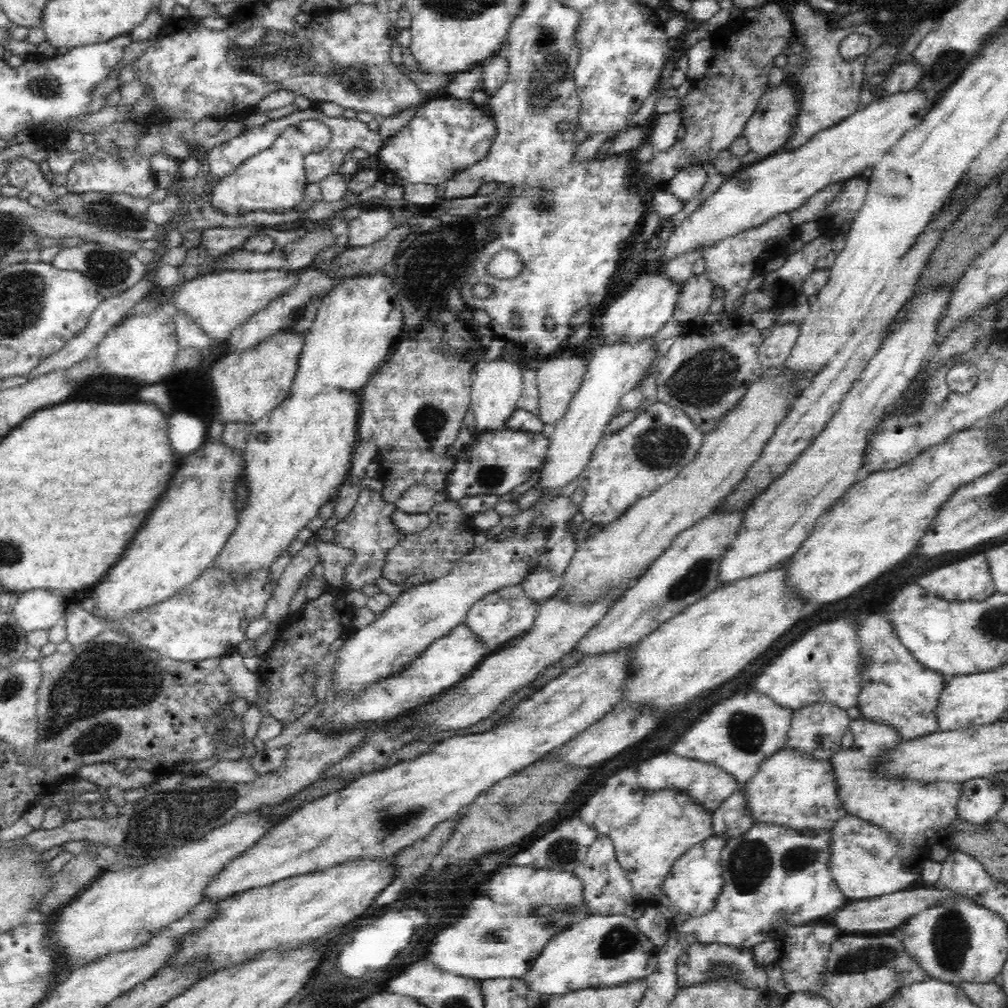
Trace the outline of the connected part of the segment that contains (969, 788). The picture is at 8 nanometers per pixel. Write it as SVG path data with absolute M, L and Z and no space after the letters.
M986 777L973 778L958 783L956 790L956 818L976 825L990 821L1005 799L994 789Z

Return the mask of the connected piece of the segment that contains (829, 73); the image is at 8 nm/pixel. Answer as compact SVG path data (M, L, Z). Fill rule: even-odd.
M796 4L792 8L794 10L789 11L789 20L795 29L805 33L806 49L813 56L811 65L805 72L794 71L792 73L792 78L795 78L804 90L801 101L803 111L797 116L796 128L788 141L790 148L797 149L804 146L815 134L838 126L840 122L863 107L866 102L865 94L862 92L866 57L869 54L875 54L878 50L885 49L885 44L882 33L866 23L832 32L827 30L827 20L825 20L823 12L812 10L808 4ZM849 34L866 34L868 36L868 48L858 56L844 58L840 54L838 46Z

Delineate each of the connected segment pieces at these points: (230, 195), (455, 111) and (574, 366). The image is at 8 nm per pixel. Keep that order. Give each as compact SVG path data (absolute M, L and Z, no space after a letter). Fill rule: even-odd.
M312 119L300 121L297 126L290 125L272 141L270 146L266 146L264 150L248 158L246 162L243 162L230 174L219 178L216 186L213 186L213 194L208 199L217 209L240 217L250 211L268 211L273 213L292 211L300 207L306 200L307 184L310 183L304 171L304 156L312 154L312 152L320 152L330 143L330 128L322 121Z
M449 96L427 99L408 125L383 141L376 152L377 162L380 162L380 169L377 170L379 178L396 186L420 182L442 183L460 166L482 158L494 134L494 121L486 114L486 109L474 107L468 100ZM382 158L386 164L382 164Z
M558 353L544 360L536 371L534 414L540 422L554 425L566 412L569 400L582 380L586 361Z

